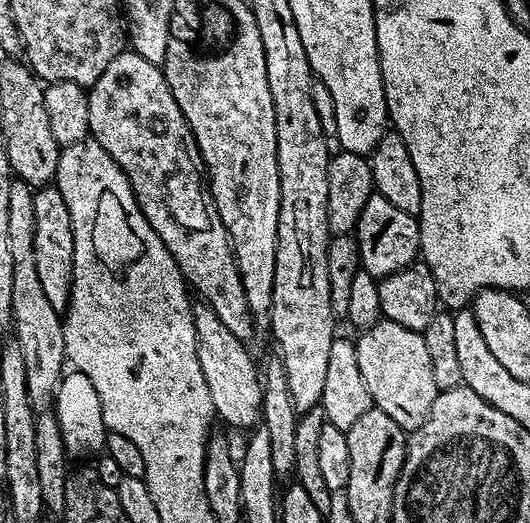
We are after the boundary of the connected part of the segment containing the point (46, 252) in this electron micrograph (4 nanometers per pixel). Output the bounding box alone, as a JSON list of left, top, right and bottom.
[33,186,73,313]

